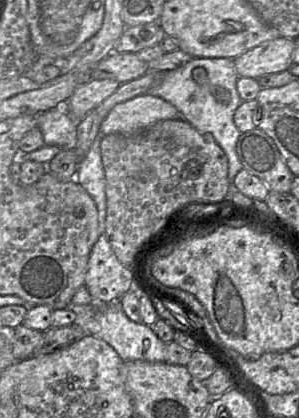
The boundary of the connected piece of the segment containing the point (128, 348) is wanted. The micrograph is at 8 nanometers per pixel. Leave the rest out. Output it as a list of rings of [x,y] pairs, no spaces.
[[[85,286],[80,287],[73,295],[68,310],[75,313],[75,323],[83,328],[86,335],[92,335],[108,343],[124,361],[165,362],[164,343],[152,330],[151,326],[130,320],[118,302],[96,302]]]

